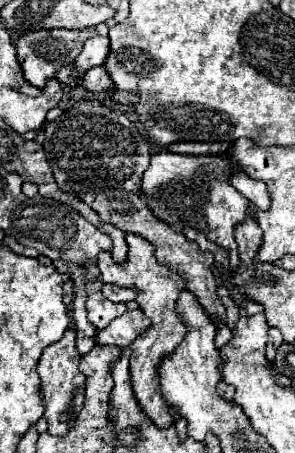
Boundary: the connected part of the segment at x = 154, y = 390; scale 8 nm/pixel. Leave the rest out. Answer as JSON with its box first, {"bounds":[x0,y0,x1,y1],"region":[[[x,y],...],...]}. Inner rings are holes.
{"bounds":[97,234,186,428],"region":[[[126,234],[126,242],[128,242],[128,262],[118,266],[112,260],[112,254],[104,252],[100,254],[97,260],[97,266],[100,270],[101,280],[103,283],[118,284],[118,286],[138,286],[138,296],[136,296],[136,304],[140,306],[140,310],[144,312],[144,316],[150,318],[152,326],[150,330],[144,330],[144,334],[140,334],[140,338],[132,340],[132,346],[128,346],[132,350],[130,354],[130,380],[132,380],[132,392],[136,396],[136,402],[140,404],[142,412],[158,426],[158,428],[168,428],[172,426],[174,418],[170,416],[170,406],[166,404],[166,400],[162,398],[160,386],[158,386],[158,364],[160,360],[170,354],[176,344],[184,338],[186,328],[180,322],[174,306],[176,306],[176,298],[178,294],[186,288],[184,280],[168,270],[166,266],[160,266],[154,258],[154,246],[150,242],[146,242],[144,238],[136,236],[136,234]]]}

